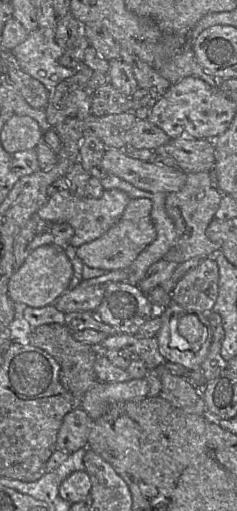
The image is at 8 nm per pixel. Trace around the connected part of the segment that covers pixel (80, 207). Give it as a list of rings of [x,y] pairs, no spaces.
[[[119,189],[105,190],[102,197],[78,197],[71,190],[56,192],[49,196],[37,215],[45,223],[67,223],[74,229],[71,245],[75,248],[92,242],[106,233],[121,218],[132,198]]]

